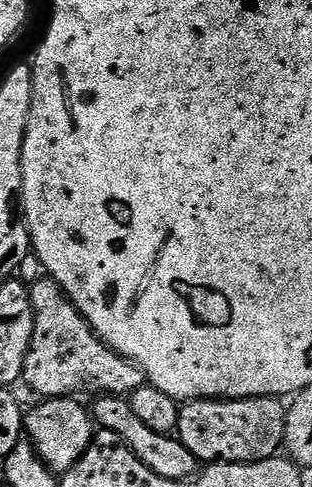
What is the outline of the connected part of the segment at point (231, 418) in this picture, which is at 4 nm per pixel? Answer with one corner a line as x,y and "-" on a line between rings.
245,397
235,401
188,401
179,408
176,436
184,447
188,447
188,451
192,451
192,455
198,457
199,462
247,465
275,456
283,448
286,440
286,410
287,406
276,397

